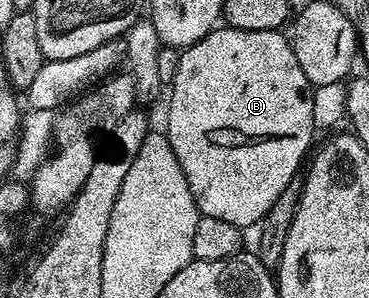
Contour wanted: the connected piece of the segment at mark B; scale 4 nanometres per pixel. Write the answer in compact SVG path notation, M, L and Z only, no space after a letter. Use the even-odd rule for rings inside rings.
M225 25L223 28L212 30L205 38L198 40L181 53L178 76L174 76L170 87L172 95L168 98L166 133L170 140L170 148L174 148L174 156L178 156L178 164L186 176L186 184L190 184L190 192L203 216L214 216L214 220L226 220L226 224L234 224L241 228L255 227L264 219L266 212L274 208L274 200L278 200L278 196L286 192L286 184L290 184L290 180L301 173L313 149L312 134L314 135L316 125L312 115L310 84L306 80L306 72L302 72L298 65L298 56L294 56L291 41L282 35L280 30L236 30Z

